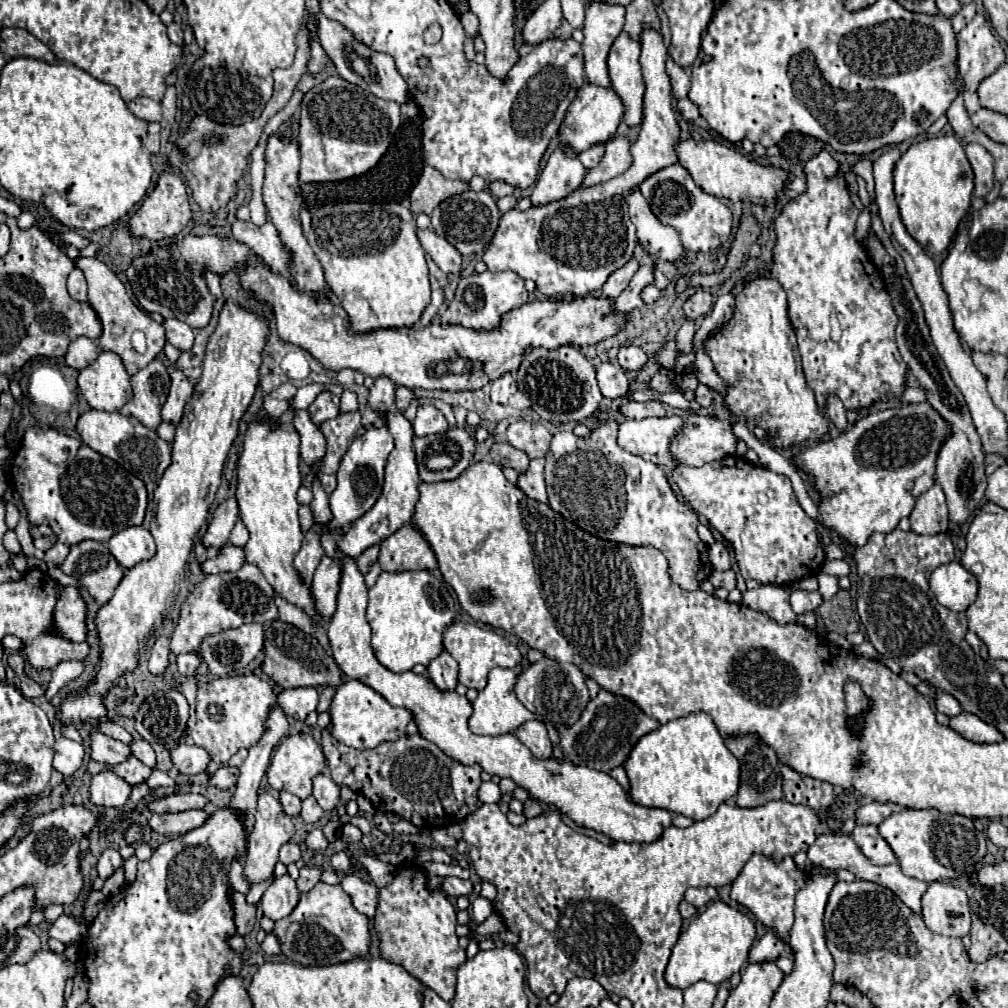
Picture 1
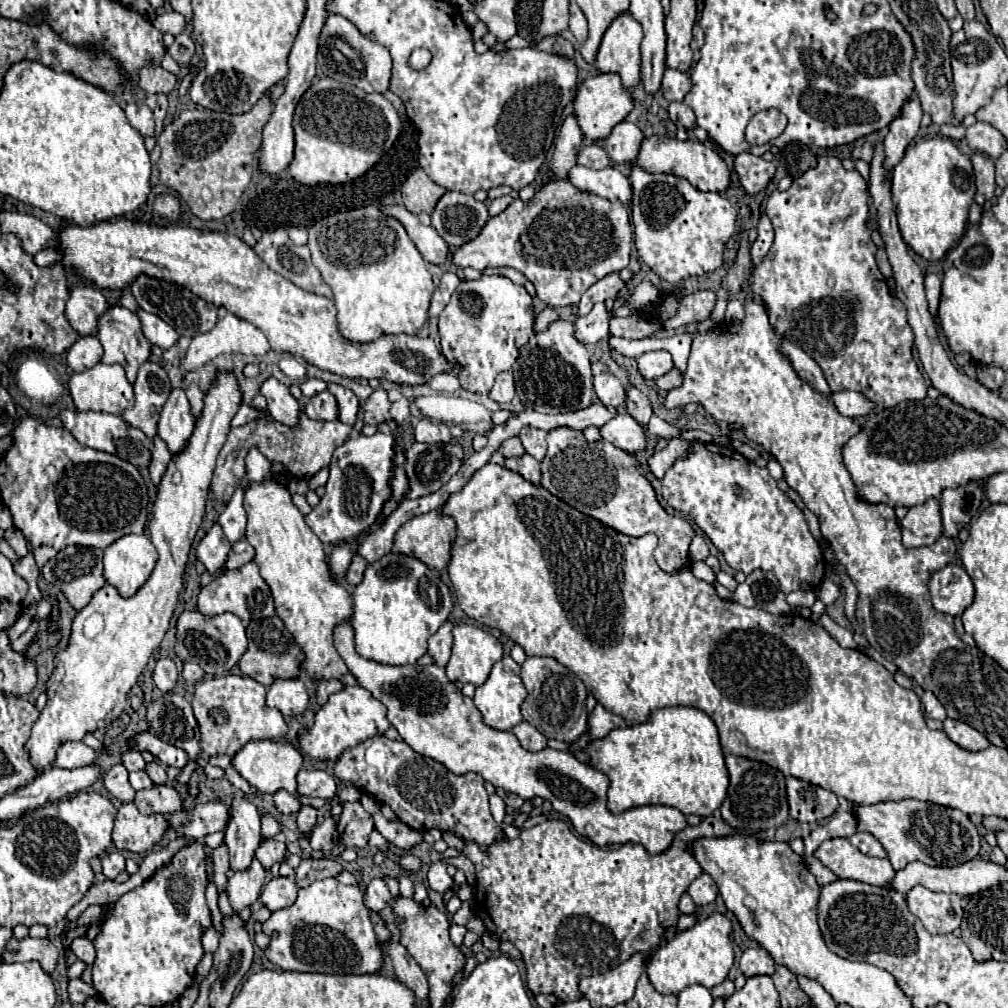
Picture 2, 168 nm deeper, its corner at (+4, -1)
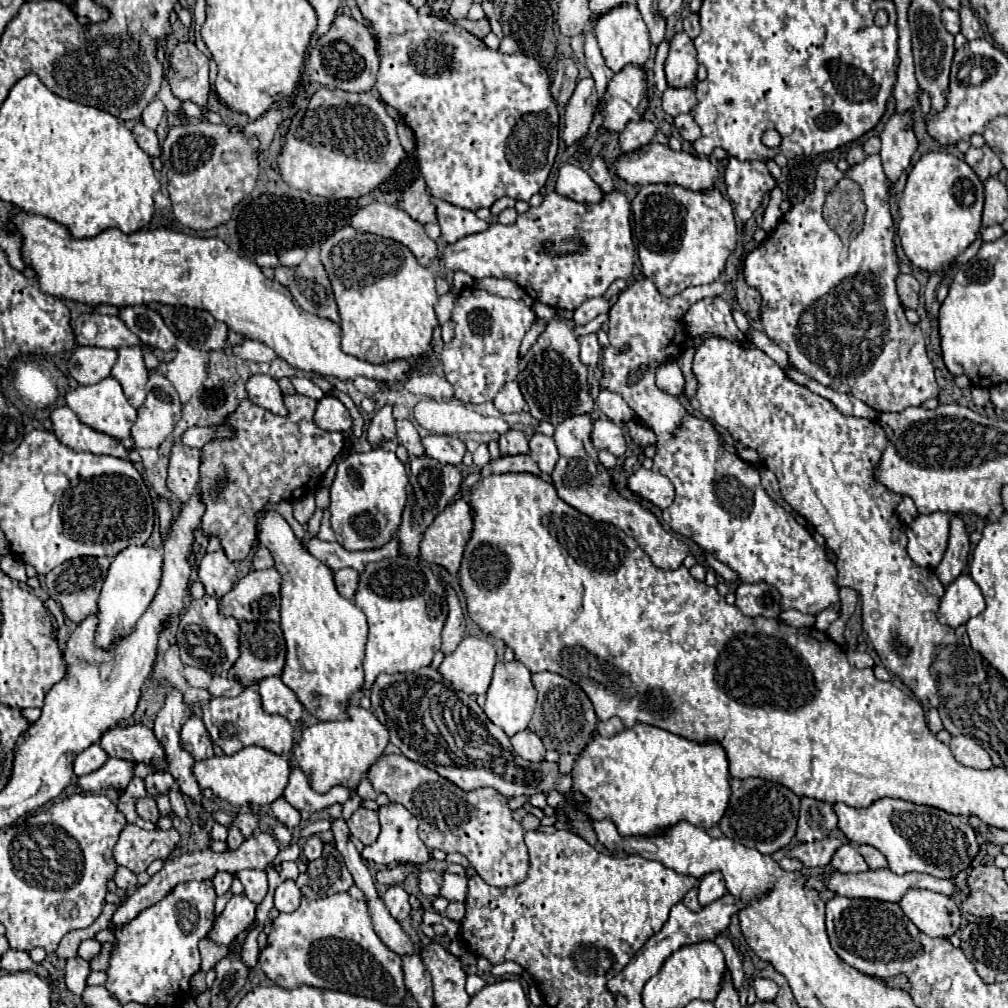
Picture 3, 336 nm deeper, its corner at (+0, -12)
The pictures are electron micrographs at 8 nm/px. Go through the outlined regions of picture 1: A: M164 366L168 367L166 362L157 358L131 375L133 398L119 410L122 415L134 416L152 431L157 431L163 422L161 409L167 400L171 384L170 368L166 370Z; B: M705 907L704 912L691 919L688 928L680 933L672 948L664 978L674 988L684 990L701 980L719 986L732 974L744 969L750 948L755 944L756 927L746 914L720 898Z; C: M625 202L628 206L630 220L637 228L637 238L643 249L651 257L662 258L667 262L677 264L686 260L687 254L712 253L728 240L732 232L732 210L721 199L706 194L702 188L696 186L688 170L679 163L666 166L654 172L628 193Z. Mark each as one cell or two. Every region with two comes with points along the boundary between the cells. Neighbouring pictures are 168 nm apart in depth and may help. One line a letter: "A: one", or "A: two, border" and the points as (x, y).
A: one
B: one
C: two, border (638, 188), (649, 209), (663, 223), (669, 225), (677, 233), (679, 242), (686, 254)

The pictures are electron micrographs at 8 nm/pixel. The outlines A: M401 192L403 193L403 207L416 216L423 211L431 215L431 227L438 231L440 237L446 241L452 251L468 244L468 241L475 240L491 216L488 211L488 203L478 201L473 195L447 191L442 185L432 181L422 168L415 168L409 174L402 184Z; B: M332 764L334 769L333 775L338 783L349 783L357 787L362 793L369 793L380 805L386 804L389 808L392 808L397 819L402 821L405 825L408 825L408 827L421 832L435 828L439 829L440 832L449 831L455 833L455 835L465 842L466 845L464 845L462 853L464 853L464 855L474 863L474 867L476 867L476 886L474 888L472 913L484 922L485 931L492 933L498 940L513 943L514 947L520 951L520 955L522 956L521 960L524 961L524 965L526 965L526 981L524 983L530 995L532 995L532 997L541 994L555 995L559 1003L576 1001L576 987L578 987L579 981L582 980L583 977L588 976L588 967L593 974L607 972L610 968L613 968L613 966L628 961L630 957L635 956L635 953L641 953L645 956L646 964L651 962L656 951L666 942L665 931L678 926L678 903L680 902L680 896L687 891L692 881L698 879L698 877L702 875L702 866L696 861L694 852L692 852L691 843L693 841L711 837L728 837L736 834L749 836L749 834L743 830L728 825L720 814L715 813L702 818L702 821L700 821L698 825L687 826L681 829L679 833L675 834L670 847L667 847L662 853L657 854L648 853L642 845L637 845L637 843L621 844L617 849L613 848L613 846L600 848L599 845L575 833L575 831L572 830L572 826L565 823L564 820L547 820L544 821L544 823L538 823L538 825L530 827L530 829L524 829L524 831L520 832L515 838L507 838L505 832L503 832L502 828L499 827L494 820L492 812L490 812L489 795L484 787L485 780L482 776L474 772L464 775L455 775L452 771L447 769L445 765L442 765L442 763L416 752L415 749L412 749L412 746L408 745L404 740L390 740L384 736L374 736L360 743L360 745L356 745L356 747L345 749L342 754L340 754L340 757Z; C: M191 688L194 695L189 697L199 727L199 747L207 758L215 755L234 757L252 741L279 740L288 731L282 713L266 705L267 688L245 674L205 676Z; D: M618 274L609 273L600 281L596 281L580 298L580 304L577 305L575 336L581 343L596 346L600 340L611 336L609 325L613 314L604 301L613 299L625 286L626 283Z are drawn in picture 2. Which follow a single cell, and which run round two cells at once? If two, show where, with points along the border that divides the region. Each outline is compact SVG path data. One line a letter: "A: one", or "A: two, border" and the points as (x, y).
A: two, border (447, 191), (437, 201), (431, 214)
B: two, border (505, 837), (493, 840), (485, 848), (473, 840), (464, 841)
C: one
D: two, border (603, 302), (597, 302), (584, 316), (577, 317)

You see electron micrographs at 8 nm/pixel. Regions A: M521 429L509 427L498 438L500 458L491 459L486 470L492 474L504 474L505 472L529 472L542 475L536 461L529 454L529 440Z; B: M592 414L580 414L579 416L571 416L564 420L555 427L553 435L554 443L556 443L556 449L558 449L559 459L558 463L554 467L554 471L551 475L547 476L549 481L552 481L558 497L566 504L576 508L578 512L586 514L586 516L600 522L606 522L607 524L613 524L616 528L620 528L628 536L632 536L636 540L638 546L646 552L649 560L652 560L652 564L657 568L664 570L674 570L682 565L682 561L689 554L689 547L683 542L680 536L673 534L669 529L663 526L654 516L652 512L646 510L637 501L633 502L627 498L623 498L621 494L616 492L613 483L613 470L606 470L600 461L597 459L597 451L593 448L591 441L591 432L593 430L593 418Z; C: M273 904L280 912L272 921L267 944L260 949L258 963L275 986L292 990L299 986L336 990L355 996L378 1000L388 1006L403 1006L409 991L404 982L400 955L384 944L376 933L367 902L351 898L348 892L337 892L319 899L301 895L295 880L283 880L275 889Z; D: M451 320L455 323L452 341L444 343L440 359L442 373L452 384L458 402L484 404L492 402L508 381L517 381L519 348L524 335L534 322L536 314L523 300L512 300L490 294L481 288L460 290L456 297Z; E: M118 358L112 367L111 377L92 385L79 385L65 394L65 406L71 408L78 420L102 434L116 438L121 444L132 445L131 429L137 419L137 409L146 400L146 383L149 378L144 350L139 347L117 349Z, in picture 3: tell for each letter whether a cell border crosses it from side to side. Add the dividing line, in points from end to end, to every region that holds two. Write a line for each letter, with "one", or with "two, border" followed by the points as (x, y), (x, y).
A: two, border (528, 453), (514, 454), (501, 455)
B: one
C: two, border (301, 895), (298, 905), (292, 911), (280, 913)
D: one
E: two, border (111, 377), (119, 383), (127, 401), (136, 409)

